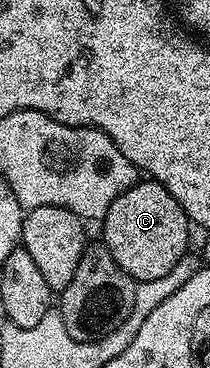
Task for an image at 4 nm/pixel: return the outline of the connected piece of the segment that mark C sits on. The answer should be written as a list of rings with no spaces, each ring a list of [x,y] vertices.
[[[150,178],[140,179],[111,203],[101,227],[101,240],[107,245],[109,254],[113,254],[117,266],[137,282],[164,277],[189,252],[187,239],[192,229],[185,210],[163,184]]]

